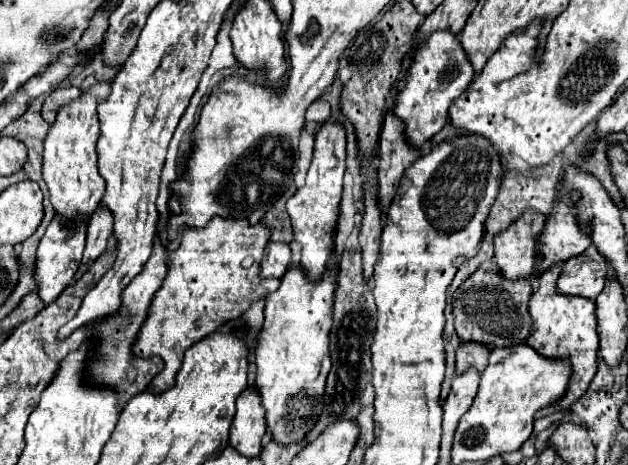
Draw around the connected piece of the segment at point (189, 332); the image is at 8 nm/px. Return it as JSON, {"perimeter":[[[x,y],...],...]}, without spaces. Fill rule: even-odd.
{"perimeter":[[[222,219],[212,221],[202,229],[186,229],[180,237],[180,247],[168,255],[168,273],[162,287],[154,293],[148,307],[146,321],[132,345],[132,353],[140,359],[154,355],[162,357],[164,369],[150,381],[146,391],[164,393],[172,387],[176,369],[180,369],[184,351],[200,339],[214,333],[228,321],[236,321],[246,313],[254,299],[264,297],[260,285],[260,261],[270,239],[270,229],[262,223],[250,225],[246,219]],[[252,257],[252,267],[244,269],[242,261]]]}

